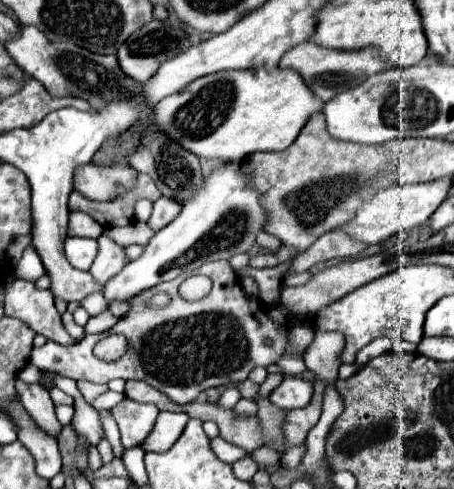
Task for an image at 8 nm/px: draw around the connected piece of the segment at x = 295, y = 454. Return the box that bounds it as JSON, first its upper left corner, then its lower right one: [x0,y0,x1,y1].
[282,444,306,470]

